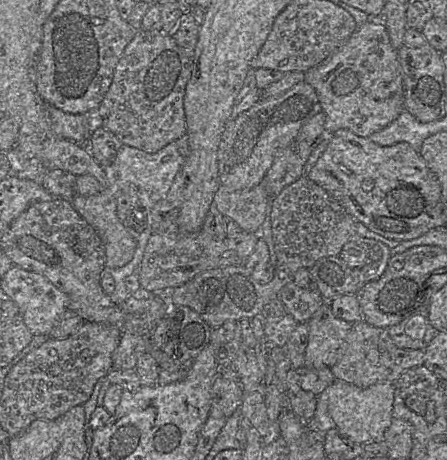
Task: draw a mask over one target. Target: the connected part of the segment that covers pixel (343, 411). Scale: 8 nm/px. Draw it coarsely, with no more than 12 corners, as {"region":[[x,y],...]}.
{"region":[[331,384],[328,412],[355,443],[382,442],[396,387]]}

